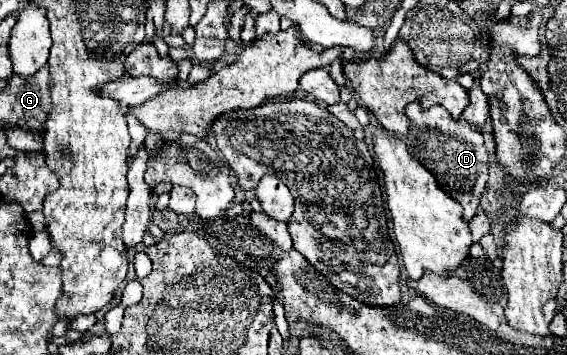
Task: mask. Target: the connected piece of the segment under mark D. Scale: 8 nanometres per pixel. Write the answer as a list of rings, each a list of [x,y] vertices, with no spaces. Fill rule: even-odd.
[[[413,101],[405,109],[407,119],[411,121],[411,133],[405,135],[405,143],[435,173],[435,179],[439,181],[441,189],[447,189],[445,193],[451,193],[461,207],[463,207],[463,219],[469,221],[479,207],[481,193],[485,191],[487,183],[487,171],[489,171],[489,151],[485,147],[483,131],[467,123],[465,119],[453,121],[453,117],[447,113],[447,109],[433,105],[431,109],[419,107],[419,101]]]

